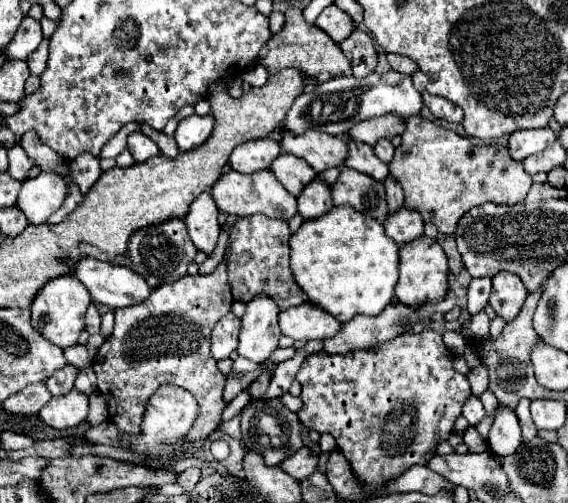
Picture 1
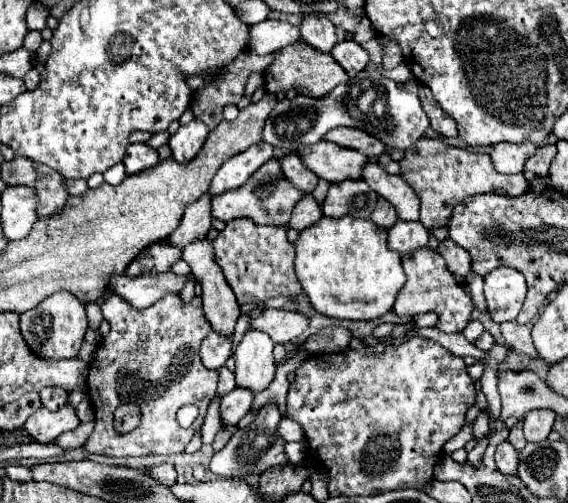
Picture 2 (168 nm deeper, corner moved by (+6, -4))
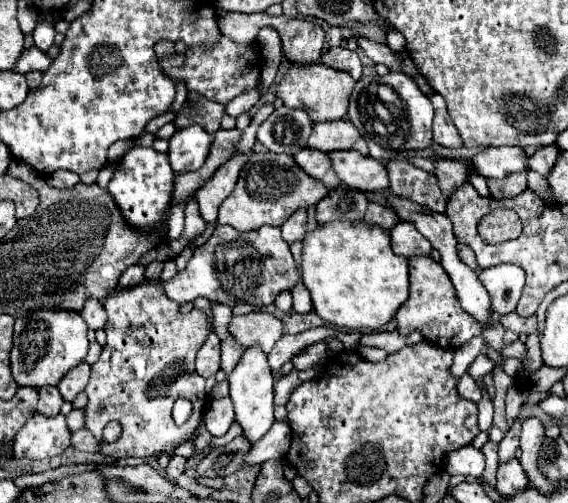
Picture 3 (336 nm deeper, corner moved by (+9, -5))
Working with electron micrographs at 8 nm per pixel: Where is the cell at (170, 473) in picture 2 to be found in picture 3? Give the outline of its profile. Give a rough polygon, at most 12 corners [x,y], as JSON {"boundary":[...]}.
{"boundary":[[172,456],[166,468],[176,480],[186,470],[188,458]]}

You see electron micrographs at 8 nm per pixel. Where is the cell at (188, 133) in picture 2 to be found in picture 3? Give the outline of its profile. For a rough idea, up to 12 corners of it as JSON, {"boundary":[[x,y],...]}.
{"boundary":[[198,124],[176,130],[168,158],[176,174],[202,168],[212,134]]}

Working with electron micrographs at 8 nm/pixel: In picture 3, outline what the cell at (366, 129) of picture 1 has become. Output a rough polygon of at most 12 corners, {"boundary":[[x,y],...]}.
{"boundary":[[348,120],[314,124],[308,148],[368,154]]}

